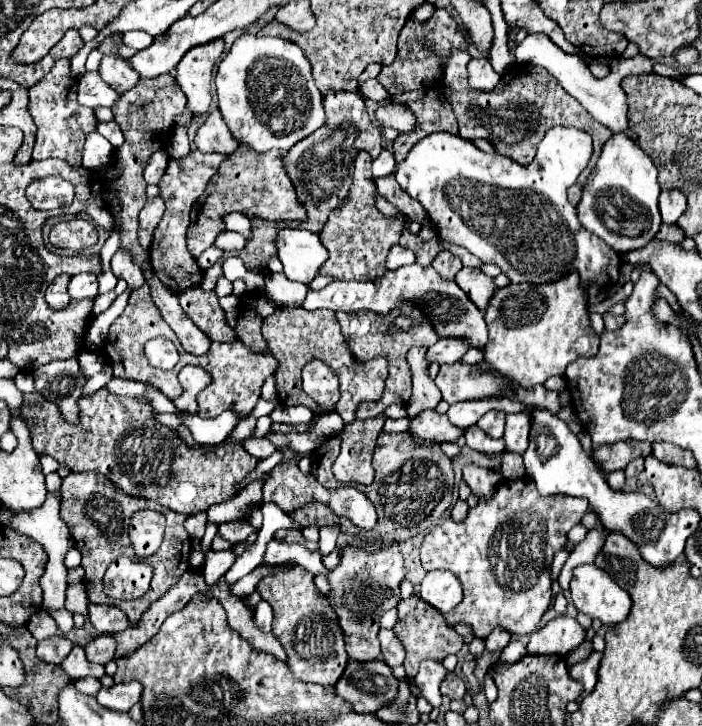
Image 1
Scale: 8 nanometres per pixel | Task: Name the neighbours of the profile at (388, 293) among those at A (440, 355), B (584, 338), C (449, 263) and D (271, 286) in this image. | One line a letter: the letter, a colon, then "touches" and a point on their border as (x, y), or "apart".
A: touches (456, 339)
B: touches (487, 330)
C: touches (441, 276)
D: touches (305, 299)

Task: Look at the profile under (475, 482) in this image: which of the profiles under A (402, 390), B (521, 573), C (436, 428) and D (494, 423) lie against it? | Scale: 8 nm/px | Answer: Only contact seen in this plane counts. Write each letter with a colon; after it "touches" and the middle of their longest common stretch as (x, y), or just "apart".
A: apart
B: touches (494, 494)
C: apart
D: apart

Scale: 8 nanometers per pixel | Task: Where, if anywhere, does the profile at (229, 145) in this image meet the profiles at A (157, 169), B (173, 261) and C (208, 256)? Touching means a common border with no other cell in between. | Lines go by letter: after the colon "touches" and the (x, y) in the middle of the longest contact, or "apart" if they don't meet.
A: apart
B: touches (211, 153)
C: apart

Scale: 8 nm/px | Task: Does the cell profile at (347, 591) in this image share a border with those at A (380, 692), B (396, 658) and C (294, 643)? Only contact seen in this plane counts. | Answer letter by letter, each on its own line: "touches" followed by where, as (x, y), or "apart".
A: touches (364, 661)
B: touches (379, 642)
C: touches (339, 626)

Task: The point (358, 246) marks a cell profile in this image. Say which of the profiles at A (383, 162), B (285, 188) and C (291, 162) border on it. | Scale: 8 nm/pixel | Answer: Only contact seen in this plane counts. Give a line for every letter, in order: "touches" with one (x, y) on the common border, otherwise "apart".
A: touches (371, 170)
B: apart
C: touches (349, 187)

